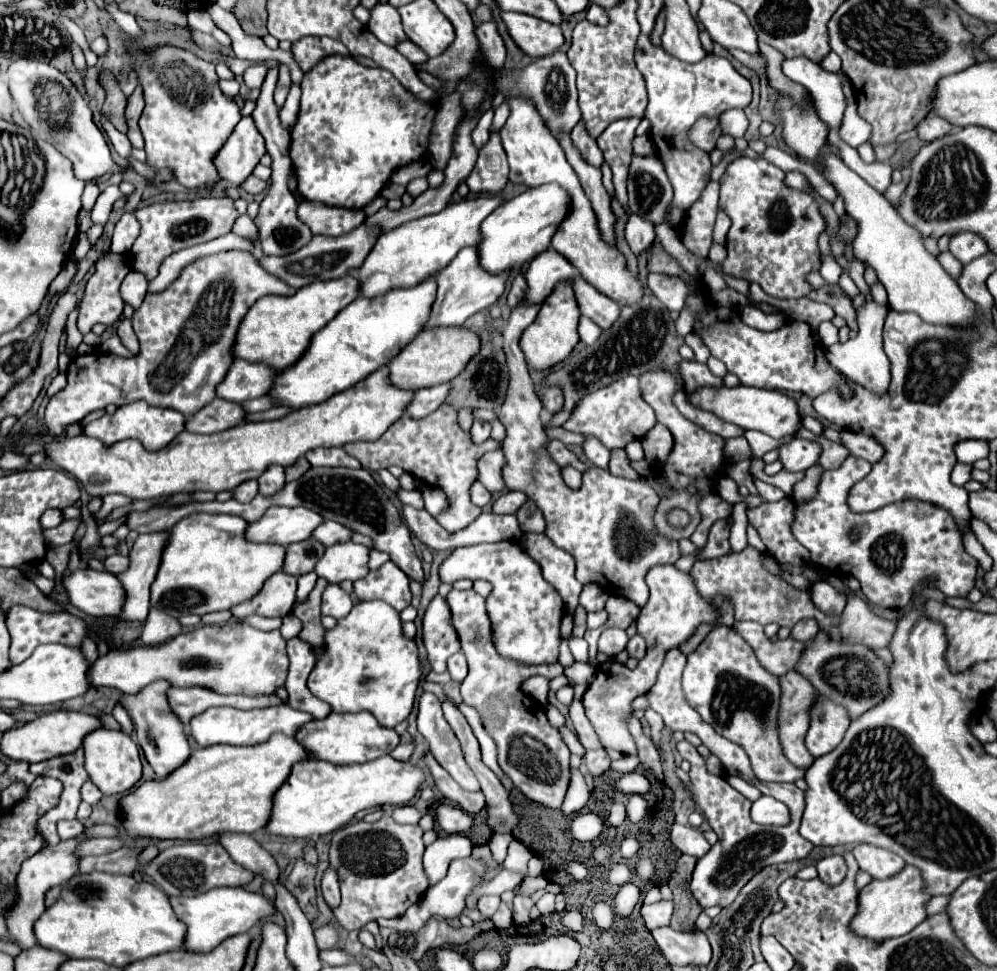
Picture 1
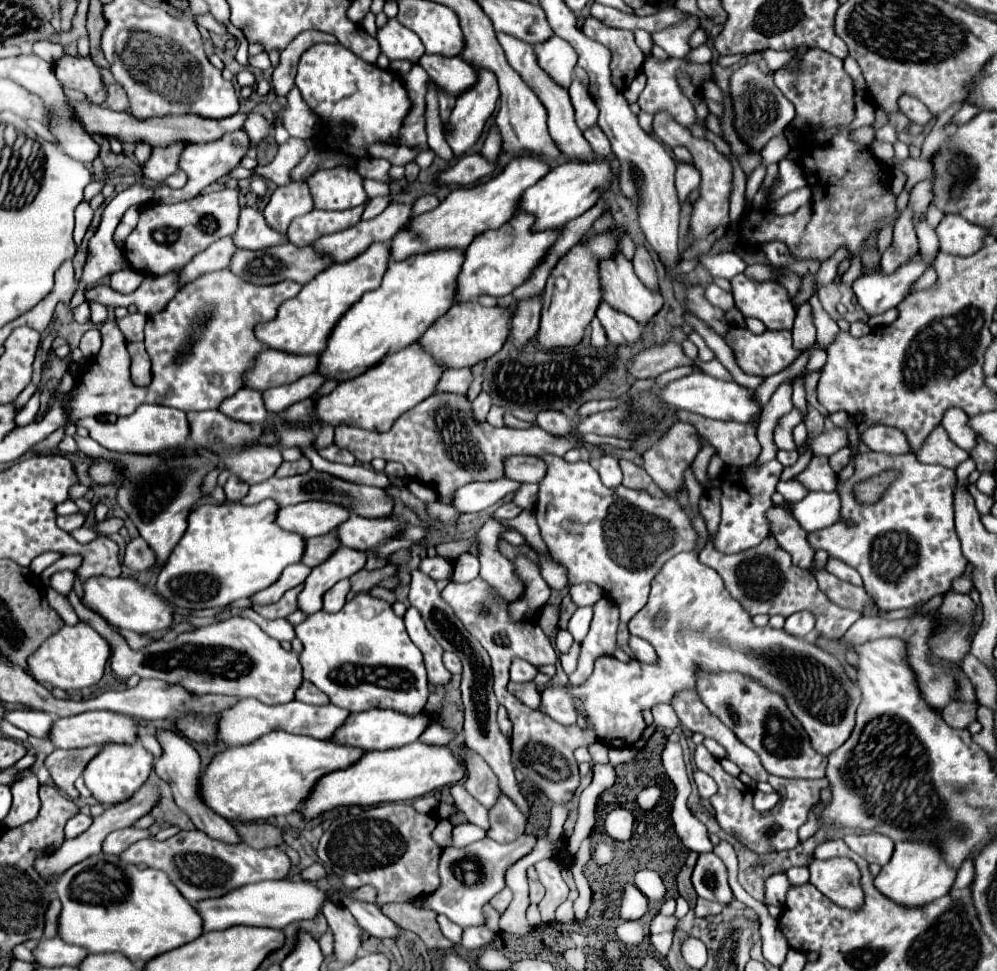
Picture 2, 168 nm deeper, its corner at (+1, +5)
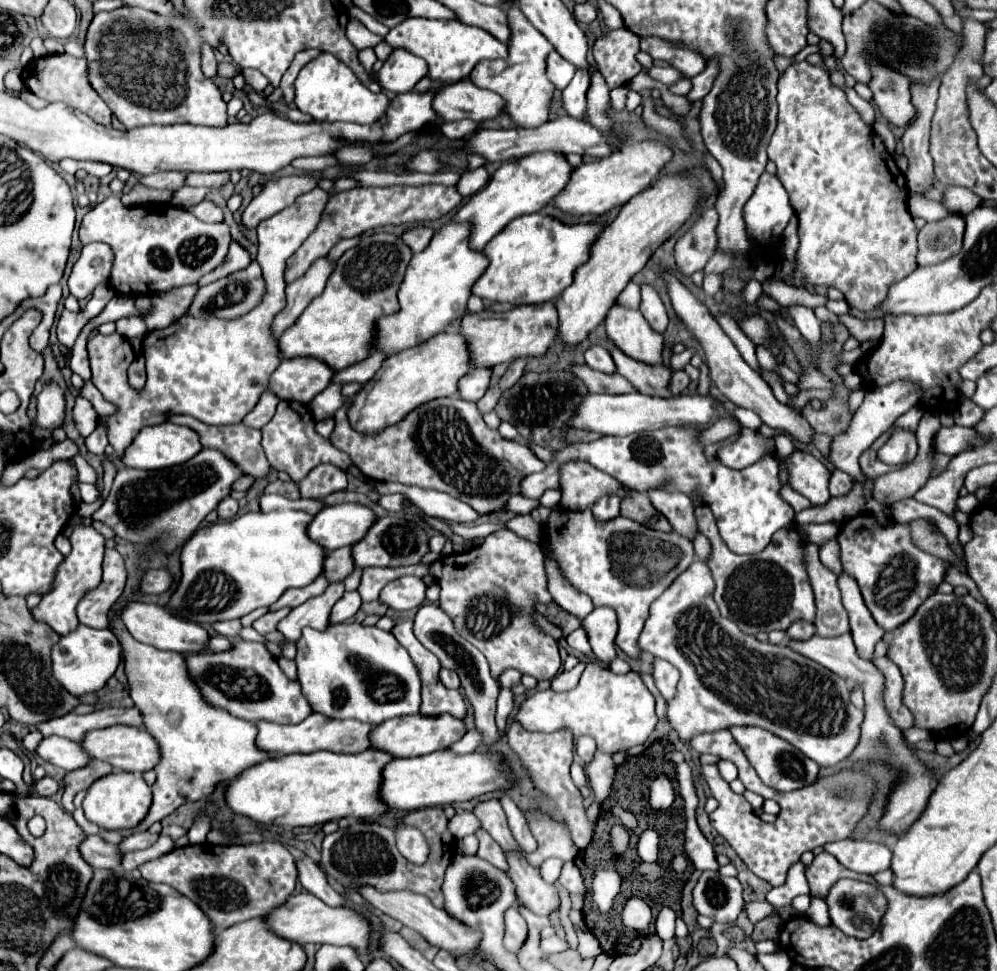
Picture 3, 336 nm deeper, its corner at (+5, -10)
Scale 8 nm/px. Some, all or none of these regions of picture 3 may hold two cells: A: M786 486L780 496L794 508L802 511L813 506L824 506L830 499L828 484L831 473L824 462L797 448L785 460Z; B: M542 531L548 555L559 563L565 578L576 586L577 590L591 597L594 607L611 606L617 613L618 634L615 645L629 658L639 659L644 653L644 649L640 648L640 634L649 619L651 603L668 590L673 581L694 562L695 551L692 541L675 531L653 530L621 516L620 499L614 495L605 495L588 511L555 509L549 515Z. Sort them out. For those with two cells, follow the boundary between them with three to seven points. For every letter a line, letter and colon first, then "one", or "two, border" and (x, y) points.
A: two, border (786, 486), (790, 486), (812, 504)
B: two, border (588, 510), (597, 522), (607, 522), (620, 515)

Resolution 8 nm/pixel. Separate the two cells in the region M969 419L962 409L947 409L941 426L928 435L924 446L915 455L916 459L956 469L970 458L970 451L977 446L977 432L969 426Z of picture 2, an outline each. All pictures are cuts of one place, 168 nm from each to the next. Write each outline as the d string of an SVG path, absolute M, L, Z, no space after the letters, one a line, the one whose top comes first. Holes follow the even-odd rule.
M953 407L947 409L941 420L941 426L944 427L949 439L966 453L975 449L978 439L977 432L969 426L969 419L962 409Z
M940 426L928 435L924 446L915 456L917 460L926 464L939 464L943 467L956 469L960 463L970 458L970 453L966 453L963 449L957 447L949 439L944 427Z

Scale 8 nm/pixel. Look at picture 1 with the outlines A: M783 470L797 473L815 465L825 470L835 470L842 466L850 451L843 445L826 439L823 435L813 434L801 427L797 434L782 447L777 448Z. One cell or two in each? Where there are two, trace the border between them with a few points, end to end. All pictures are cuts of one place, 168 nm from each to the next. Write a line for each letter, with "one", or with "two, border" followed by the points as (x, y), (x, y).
A: two, border (795, 437), (814, 440), (818, 443), (821, 451), (816, 462), (817, 464)

